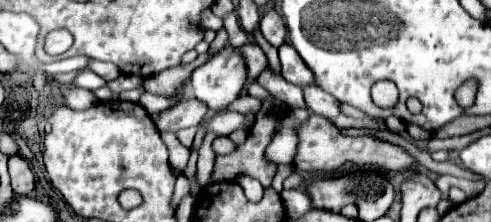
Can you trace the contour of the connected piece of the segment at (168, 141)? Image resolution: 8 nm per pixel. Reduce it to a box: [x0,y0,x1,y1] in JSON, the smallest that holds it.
[162,134,190,170]

